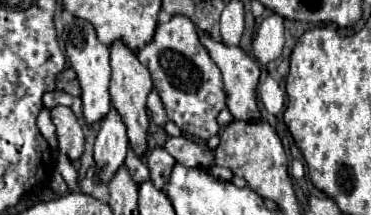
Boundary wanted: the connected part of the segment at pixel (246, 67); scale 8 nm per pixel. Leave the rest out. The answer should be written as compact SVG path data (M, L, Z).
M209 35L201 37L203 45L207 47L211 59L217 63L223 75L223 85L225 85L225 95L227 95L227 109L237 121L257 121L261 117L257 109L257 99L255 99L255 87L259 83L259 67L255 61L243 53L241 47L227 47L225 43L213 41Z

